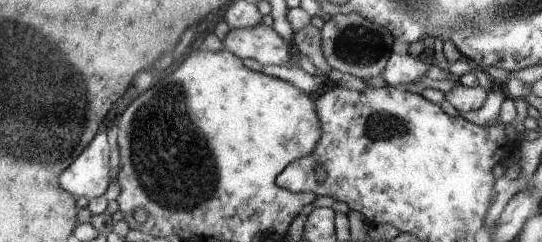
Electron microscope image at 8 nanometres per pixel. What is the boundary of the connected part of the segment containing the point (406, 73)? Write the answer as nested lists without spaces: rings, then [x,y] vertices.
[[[392,53],[381,75],[389,86],[405,87],[409,82],[423,77],[430,63],[431,61],[423,56],[414,58],[409,54]]]

